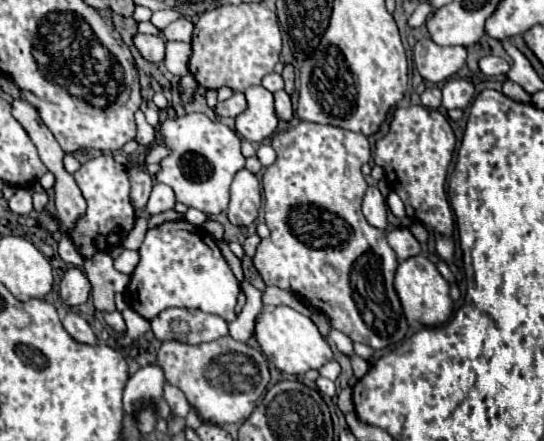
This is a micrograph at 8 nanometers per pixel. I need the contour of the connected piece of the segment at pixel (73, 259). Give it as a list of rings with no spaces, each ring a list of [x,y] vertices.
[[[62,237],[62,241],[58,243],[58,253],[60,253],[60,257],[62,257],[62,259],[64,259],[68,265],[74,265],[74,267],[82,269],[84,259],[80,257],[80,253],[76,251],[74,243],[72,243],[68,237]]]

